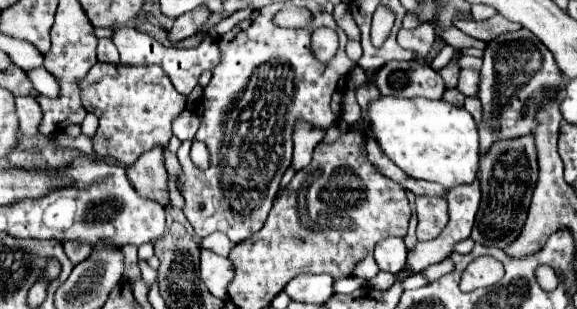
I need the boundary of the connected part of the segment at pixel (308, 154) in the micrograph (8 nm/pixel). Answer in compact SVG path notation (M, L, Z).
M304 121L296 123L296 131L294 131L294 159L292 159L292 169L300 171L304 169L310 159L312 159L312 151L314 147L324 139L324 131L310 127Z

